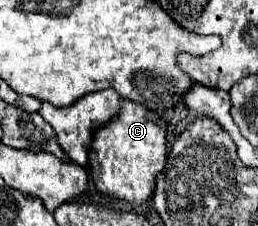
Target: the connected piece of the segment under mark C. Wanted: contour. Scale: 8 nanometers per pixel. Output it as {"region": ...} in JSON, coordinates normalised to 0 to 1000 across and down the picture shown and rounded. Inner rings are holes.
{"region":[[[465,434],[465,496],[364,575],[349,646],[349,735],[372,832],[426,876],[488,885],[512,912],[581,885],[605,770],[643,726],[643,558],[651,540],[597,487],[496,434]]]}

